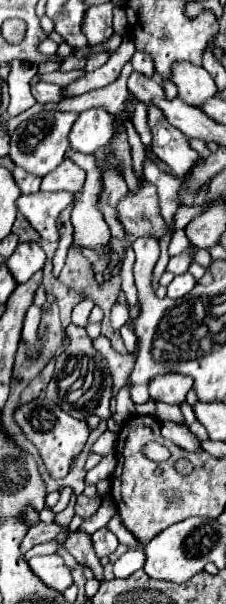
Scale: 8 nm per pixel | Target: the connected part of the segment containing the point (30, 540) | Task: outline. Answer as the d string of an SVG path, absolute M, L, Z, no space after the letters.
M40 522L36 526L31 527L20 545L21 553L25 554L34 546L48 542L50 531L52 531L52 540L54 540L59 530L59 526L54 522L50 524Z

